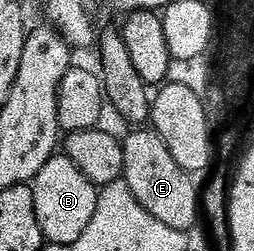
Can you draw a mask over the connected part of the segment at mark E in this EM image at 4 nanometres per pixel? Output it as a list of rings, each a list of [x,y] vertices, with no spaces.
[[[146,126],[131,132],[134,133],[122,140],[122,175],[128,190],[132,190],[136,202],[140,202],[140,206],[144,206],[144,210],[148,210],[152,218],[164,222],[164,226],[172,230],[189,233],[190,227],[200,220],[200,188],[194,185],[197,184],[195,177],[185,172],[176,162],[176,158],[172,158],[168,146],[164,146],[164,138],[160,138],[158,132]]]

